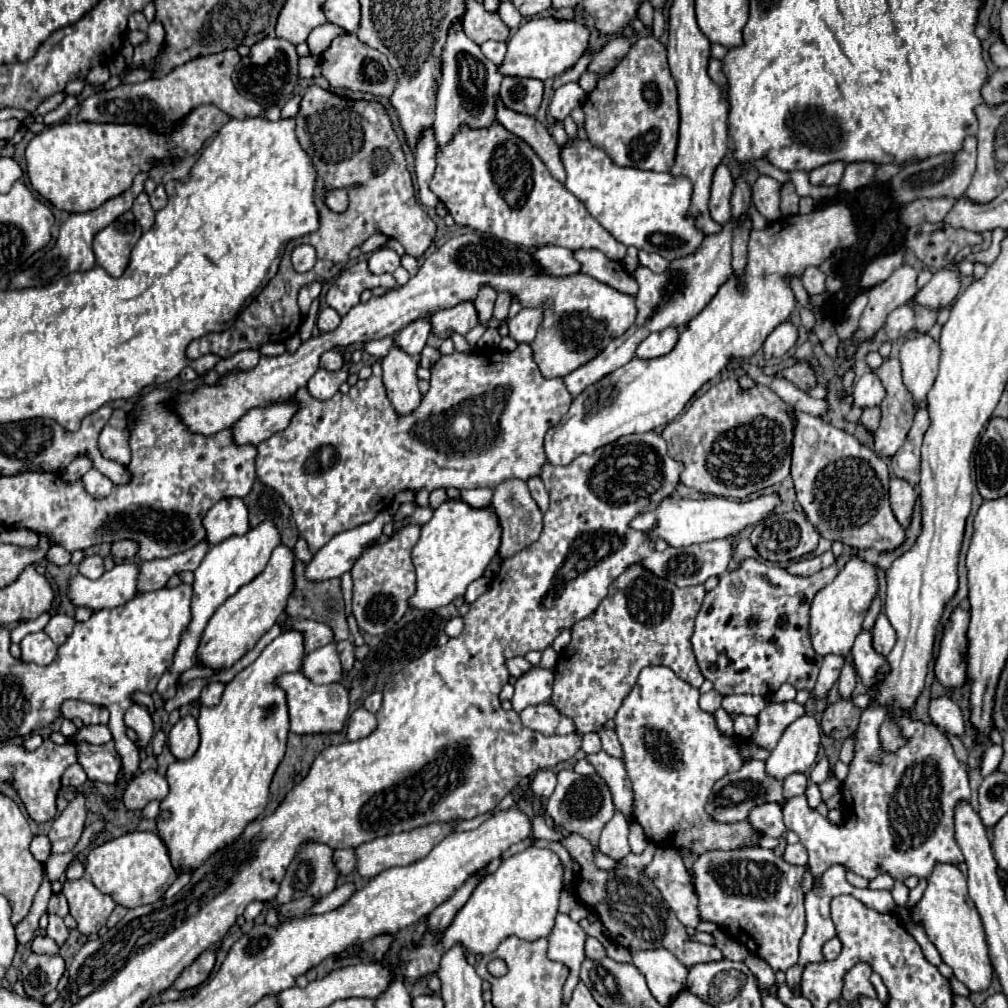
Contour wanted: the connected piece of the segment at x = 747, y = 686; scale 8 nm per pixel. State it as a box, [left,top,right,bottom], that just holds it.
[691,546,859,696]

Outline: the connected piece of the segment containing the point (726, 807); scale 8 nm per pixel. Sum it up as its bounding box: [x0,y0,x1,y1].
[705,760,783,824]

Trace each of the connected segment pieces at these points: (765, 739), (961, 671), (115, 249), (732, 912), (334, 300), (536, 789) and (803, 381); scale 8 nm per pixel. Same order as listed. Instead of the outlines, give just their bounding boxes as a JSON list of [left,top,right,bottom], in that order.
[[751,702,805,750],[935,608,969,688],[93,212,139,278],[689,846,805,972],[325,260,397,316],[531,770,557,798],[779,364,815,390]]

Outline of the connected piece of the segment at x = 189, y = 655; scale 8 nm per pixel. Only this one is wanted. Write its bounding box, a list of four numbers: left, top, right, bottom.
[157,522,279,700]

